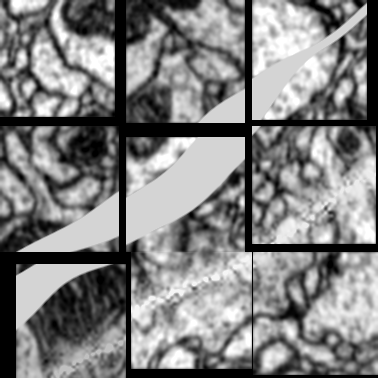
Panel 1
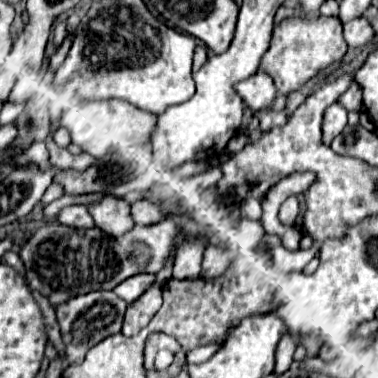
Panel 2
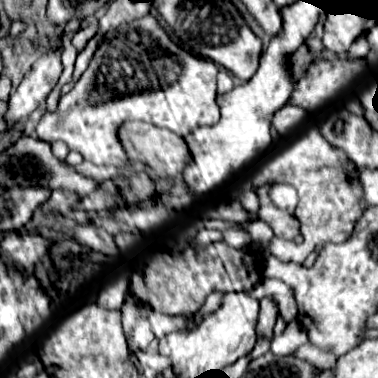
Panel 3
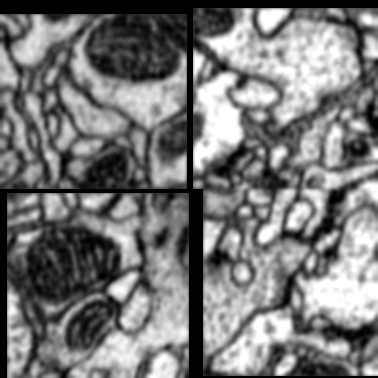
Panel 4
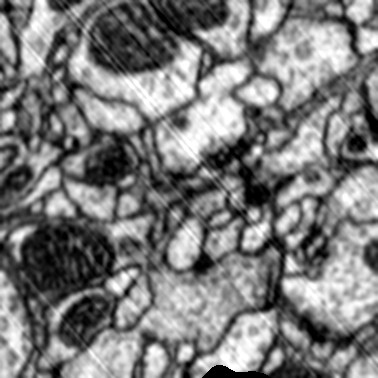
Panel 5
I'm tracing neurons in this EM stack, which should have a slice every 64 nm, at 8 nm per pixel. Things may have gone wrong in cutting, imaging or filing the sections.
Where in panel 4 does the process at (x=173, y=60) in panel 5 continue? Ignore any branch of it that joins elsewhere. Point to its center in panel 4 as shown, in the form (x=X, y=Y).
(x=124, y=60)

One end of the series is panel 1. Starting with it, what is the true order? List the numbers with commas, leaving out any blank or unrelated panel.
1, 4, 5, 2, 3

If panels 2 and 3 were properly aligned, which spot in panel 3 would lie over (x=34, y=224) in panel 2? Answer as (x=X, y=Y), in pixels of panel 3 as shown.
(x=38, y=232)

